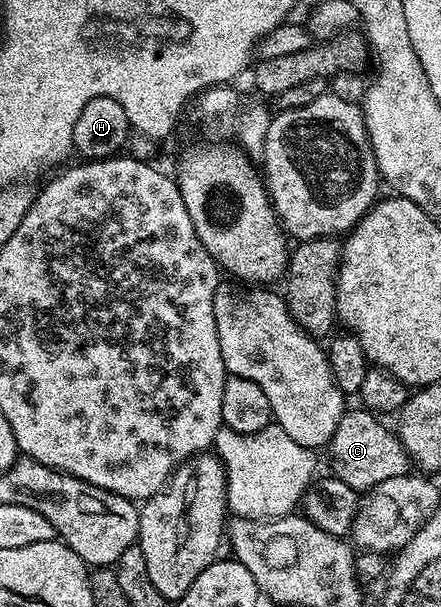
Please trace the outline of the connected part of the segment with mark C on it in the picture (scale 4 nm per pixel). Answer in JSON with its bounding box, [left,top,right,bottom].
[327,408,411,492]

